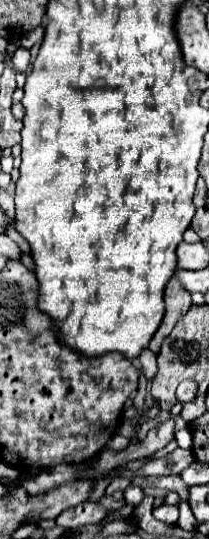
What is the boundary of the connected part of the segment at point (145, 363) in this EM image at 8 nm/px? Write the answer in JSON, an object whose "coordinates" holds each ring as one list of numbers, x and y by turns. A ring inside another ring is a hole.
{"coordinates":[[144,350,144,354,140,354,140,364,146,380,152,380,156,376,156,354,150,350]]}

